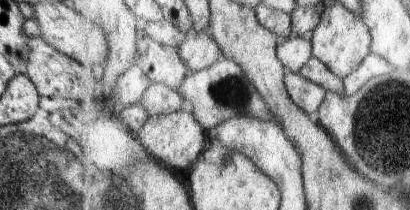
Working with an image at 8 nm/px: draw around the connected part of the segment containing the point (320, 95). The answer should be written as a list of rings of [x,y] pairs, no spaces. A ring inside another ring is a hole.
[[[290,71],[287,77],[290,93],[300,107],[308,111],[320,111],[327,100],[329,89],[308,79],[302,72]]]

